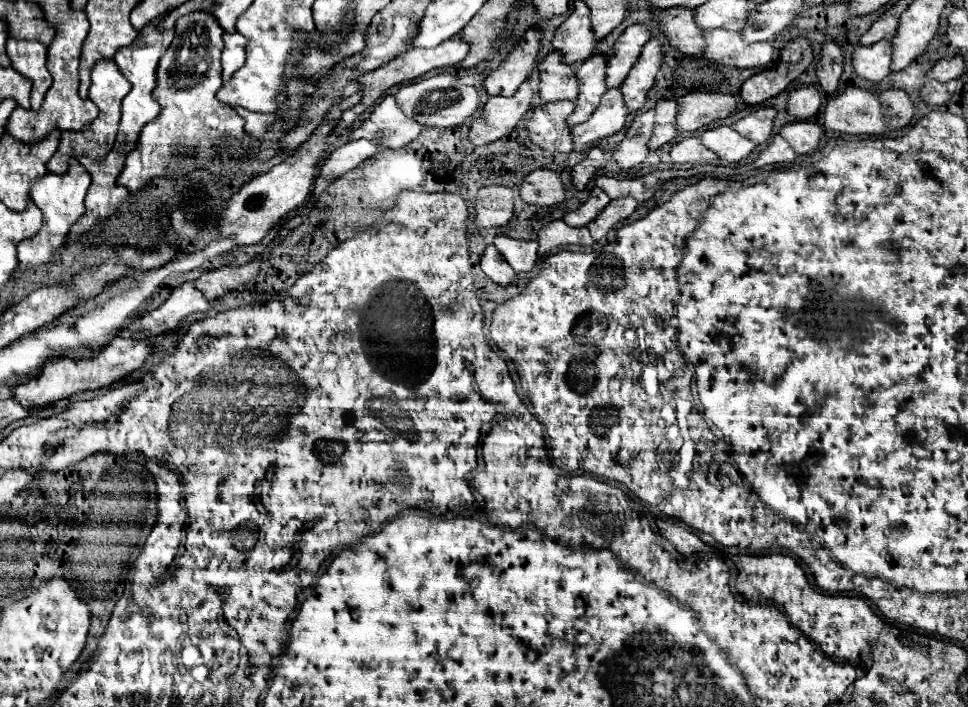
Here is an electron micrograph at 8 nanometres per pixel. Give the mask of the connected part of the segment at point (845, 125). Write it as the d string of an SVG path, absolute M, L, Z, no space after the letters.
M846 87L844 93L828 99L824 109L824 127L850 135L882 135L886 131L878 95L858 87Z

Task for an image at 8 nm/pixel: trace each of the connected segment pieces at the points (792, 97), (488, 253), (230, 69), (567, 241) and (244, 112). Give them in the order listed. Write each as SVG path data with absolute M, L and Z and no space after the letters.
M800 85L788 93L786 113L790 113L798 121L806 121L818 115L822 103L822 93L812 85Z
M488 245L484 249L484 255L480 259L480 267L498 285L510 285L512 279L516 277L514 269L506 263L506 259L496 251L494 245Z
M224 33L224 51L222 51L222 79L224 83L244 65L246 61L246 39L240 33Z
M562 219L558 221L550 221L548 225L544 225L540 231L538 231L538 253L540 255L546 255L546 253L552 253L554 249L558 247L564 247L564 245L592 245L592 237L590 237L590 231L586 227L580 227L580 229L574 229L574 227L568 227Z
M234 107L238 111L238 115L246 121L246 133L260 139L266 135L266 131L272 127L274 119L270 119L268 113L252 113L244 107Z

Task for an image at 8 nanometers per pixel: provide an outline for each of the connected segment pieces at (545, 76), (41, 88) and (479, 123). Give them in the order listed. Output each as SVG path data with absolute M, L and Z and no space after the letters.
M552 51L546 59L542 59L538 63L538 73L540 73L538 95L544 103L576 99L578 81L574 75L574 67L562 65L562 53Z
M8 39L6 49L12 61L12 67L34 81L30 103L32 103L32 109L40 109L42 99L52 85L52 75L46 69L46 53L48 53L46 45L40 41Z
M528 81L522 83L512 97L488 97L482 115L470 125L470 143L478 147L510 135L514 127L530 113L532 99L534 91L530 89Z

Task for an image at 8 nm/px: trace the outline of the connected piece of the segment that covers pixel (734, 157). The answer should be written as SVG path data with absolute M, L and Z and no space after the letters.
M726 125L704 131L700 135L700 141L728 163L738 163L754 151L754 143L750 139L744 139L742 135L732 131L732 127Z

